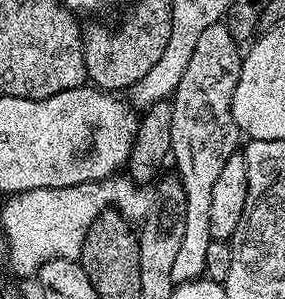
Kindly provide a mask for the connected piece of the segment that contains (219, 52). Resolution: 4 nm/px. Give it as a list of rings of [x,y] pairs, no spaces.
[[[226,21],[214,22],[197,40],[193,57],[170,99],[173,108],[173,132],[170,157],[175,158],[179,183],[185,192],[185,234],[173,263],[173,282],[195,282],[204,277],[207,253],[213,247],[209,232],[209,204],[213,204],[213,184],[225,168],[225,160],[241,146],[239,126],[233,120],[231,105],[237,80],[241,76],[243,54],[240,43],[229,32]]]

